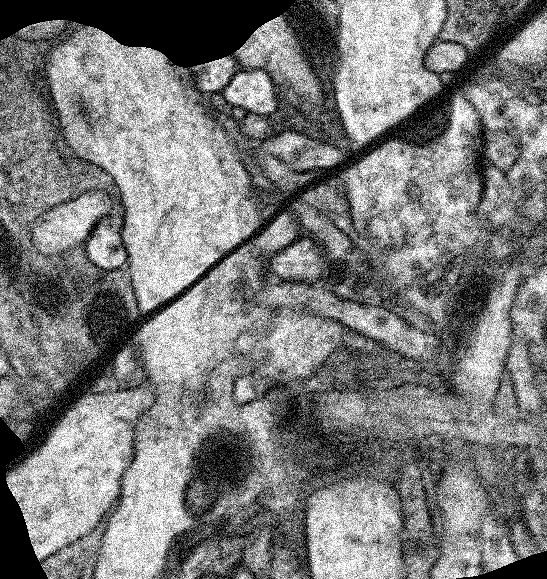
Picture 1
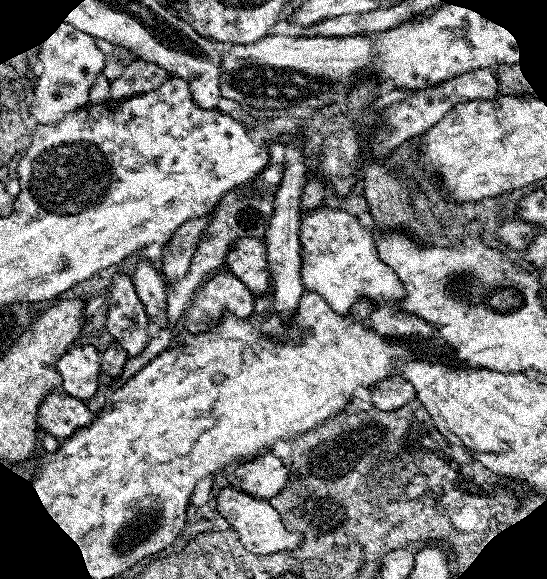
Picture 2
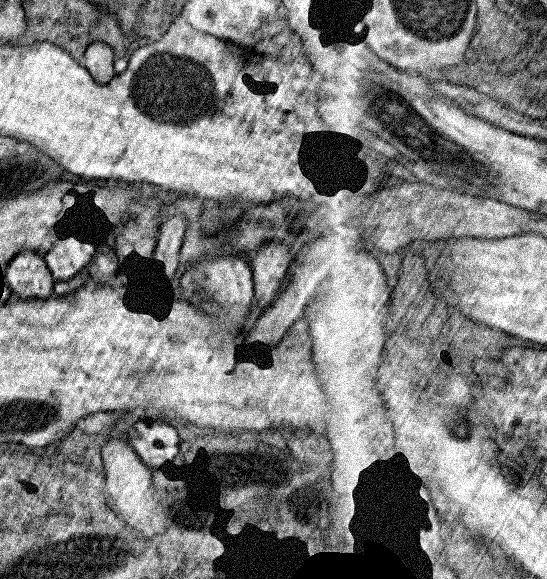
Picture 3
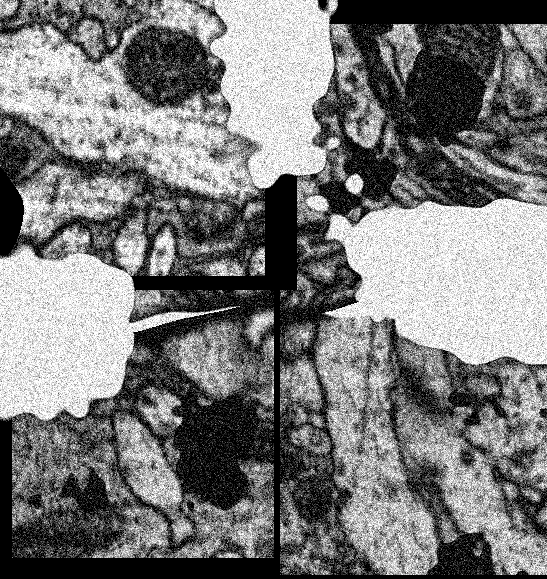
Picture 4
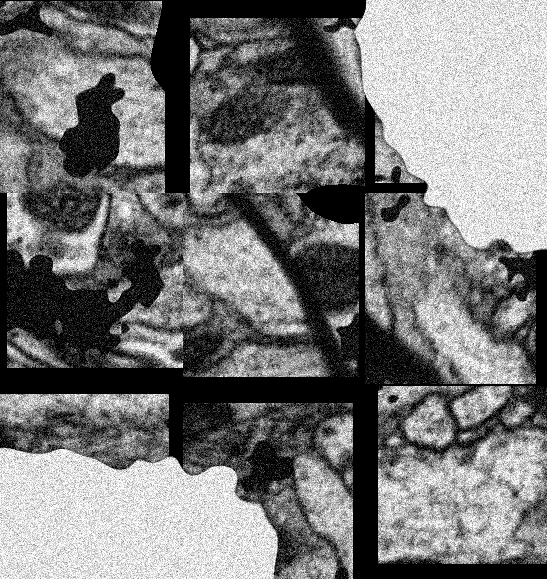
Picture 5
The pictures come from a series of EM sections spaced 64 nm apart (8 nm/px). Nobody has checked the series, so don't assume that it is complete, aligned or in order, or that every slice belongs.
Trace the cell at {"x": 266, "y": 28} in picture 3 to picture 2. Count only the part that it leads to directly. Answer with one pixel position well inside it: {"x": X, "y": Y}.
{"x": 118, "y": 61}

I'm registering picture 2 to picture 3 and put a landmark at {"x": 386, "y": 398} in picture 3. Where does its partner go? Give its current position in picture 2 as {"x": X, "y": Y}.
{"x": 434, "y": 319}

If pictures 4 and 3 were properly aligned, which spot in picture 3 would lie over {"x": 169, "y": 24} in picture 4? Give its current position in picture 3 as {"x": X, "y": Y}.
{"x": 177, "y": 50}

